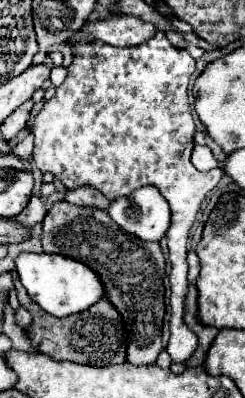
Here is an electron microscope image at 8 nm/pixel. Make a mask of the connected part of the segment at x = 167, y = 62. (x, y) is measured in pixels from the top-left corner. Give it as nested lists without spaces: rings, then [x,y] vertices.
[[[158,32],[150,42],[130,48],[116,48],[104,42],[78,42],[74,46],[74,62],[68,66],[66,80],[58,86],[54,98],[50,98],[36,122],[32,124],[34,134],[34,154],[32,162],[42,172],[52,172],[68,190],[90,184],[100,190],[108,200],[116,200],[120,196],[132,194],[136,188],[142,186],[156,186],[170,204],[172,210],[172,224],[166,232],[168,248],[170,248],[170,340],[166,352],[170,354],[172,362],[186,362],[192,356],[198,340],[196,334],[184,324],[184,302],[188,294],[188,262],[186,262],[186,240],[188,230],[198,214],[198,208],[206,194],[220,182],[222,172],[216,168],[212,172],[198,172],[192,162],[190,154],[194,150],[194,120],[188,106],[188,80],[194,72],[196,60],[180,48],[174,48],[164,32]]]

